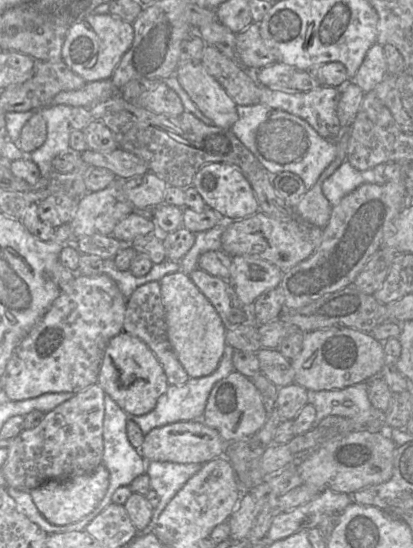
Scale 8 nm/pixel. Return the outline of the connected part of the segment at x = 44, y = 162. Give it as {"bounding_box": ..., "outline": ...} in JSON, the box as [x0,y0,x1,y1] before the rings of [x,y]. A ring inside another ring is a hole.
{"bounding_box":[30,105,70,176],"outline":[[[55,105],[43,107],[39,110],[46,120],[47,137],[45,142],[35,151],[30,153],[30,159],[37,164],[40,175],[47,176],[52,169],[53,159],[63,153],[70,151],[70,105]]]}

